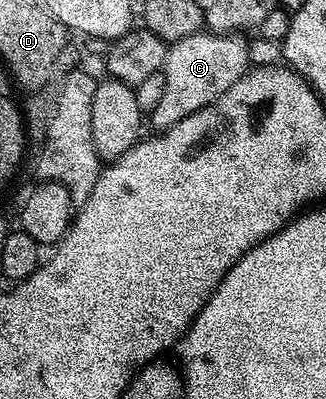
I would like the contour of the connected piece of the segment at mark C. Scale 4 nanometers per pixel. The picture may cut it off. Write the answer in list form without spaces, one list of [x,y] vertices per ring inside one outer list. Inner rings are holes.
[[[202,29],[196,35],[182,37],[182,41],[169,46],[163,69],[166,86],[162,89],[158,105],[154,105],[150,112],[157,132],[178,125],[178,121],[182,121],[182,117],[190,117],[190,113],[198,113],[198,109],[222,97],[222,93],[226,93],[234,81],[244,76],[250,67],[248,43],[244,39],[247,38],[240,33],[217,33]]]

